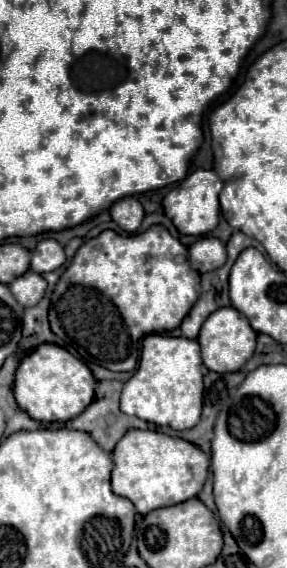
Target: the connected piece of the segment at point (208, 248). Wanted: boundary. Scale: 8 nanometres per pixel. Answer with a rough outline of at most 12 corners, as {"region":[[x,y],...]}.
{"region":[[201,237],[189,247],[191,267],[199,273],[225,263],[225,245]]}

